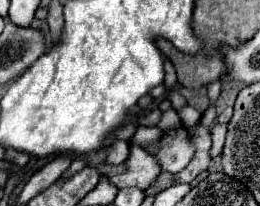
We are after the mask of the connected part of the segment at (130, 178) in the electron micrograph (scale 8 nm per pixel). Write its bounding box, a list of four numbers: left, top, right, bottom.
[110,142,160,190]

